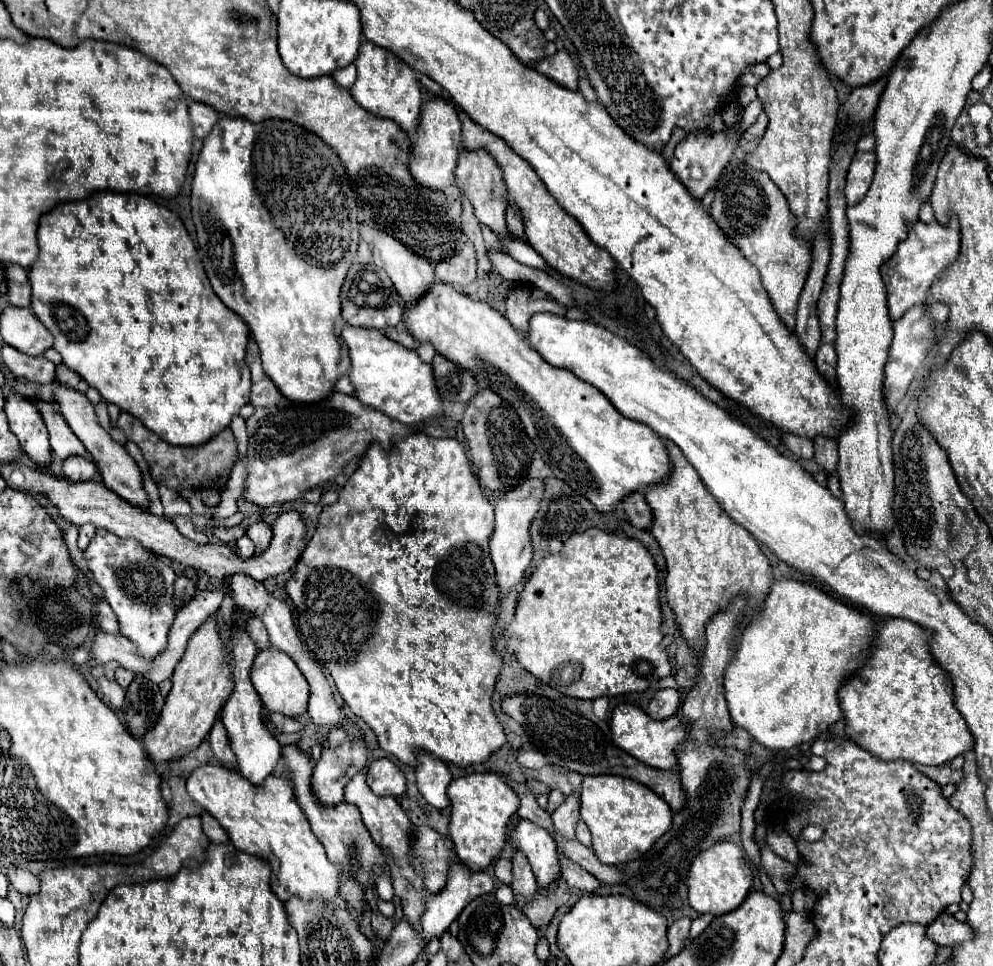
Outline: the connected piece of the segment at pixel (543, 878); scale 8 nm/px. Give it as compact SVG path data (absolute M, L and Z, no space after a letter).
M519 820L509 836L509 842L515 850L527 856L539 886L547 888L559 872L555 840L551 838L551 834L531 820Z

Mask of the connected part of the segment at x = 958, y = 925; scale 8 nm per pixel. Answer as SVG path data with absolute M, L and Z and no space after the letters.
M943 912L937 918L937 922L927 926L925 934L929 940L933 940L939 946L955 946L963 940L969 940L973 930L969 930L969 926L965 922L957 922L955 916L949 916L947 912Z

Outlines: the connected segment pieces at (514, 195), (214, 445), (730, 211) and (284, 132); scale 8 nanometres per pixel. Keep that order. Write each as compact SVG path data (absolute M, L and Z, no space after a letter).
M457 108L457 110L459 110L461 124L463 124L463 130L461 130L463 148L465 150L487 150L495 158L495 162L499 164L499 168L503 172L503 182L507 186L507 204L515 204L523 214L527 242L559 274L565 274L591 288L601 288L601 290L615 288L613 270L617 264L611 258L611 254L607 250L603 250L601 246L597 246L591 238L587 238L587 232L583 230L583 226L557 204L557 200L549 194L543 180L539 180L537 172L531 168L531 164L525 158L521 158L503 138L491 134L489 130L485 130L477 122L473 122L465 110L461 110L461 108Z
M121 412L119 420L117 420L117 428L125 434L127 440L135 442L141 448L141 452L143 452L149 468L151 468L153 480L165 484L169 490L173 490L177 494L179 492L199 490L199 488L207 486L207 482L211 482L213 478L221 476L229 468L233 468L235 462L237 462L237 440L233 438L231 428L221 430L209 442L199 444L199 446L173 446L173 444L167 444L155 432L147 430L141 420L137 420L135 416L131 416L127 412Z
M733 160L715 182L715 200L711 204L711 218L723 230L723 234L741 250L741 254L759 270L763 288L781 318L781 322L793 330L799 294L805 286L805 278L811 264L811 250L805 242L793 236L795 216L783 192L773 180L743 162Z
M221 116L219 122L209 132L209 136L203 140L203 148L195 162L193 184L191 184L191 214L197 228L199 252L203 256L209 282L215 294L221 298L221 302L225 302L227 308L231 308L235 314L239 314L247 322L253 338L259 344L265 374L275 382L275 386L279 386L279 390L283 390L283 394L289 394L289 398L295 402L319 402L319 398L325 398L327 394L331 394L335 380L347 374L347 366L351 364L347 358L347 352L341 352L339 330L343 330L347 322L343 322L341 318L339 290L349 266L355 260L357 242L359 242L357 198L351 190L351 182L339 154L329 144L325 144L317 134L289 120L271 118L263 122L249 122L247 118L239 118L239 116L237 118Z

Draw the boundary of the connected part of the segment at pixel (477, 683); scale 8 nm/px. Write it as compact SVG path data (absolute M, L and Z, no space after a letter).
M419 432L399 442L399 446L391 446L391 450L371 444L371 450L367 450L367 458L363 458L359 468L351 474L347 486L339 492L337 504L323 508L317 528L305 552L301 554L291 580L287 580L285 584L285 590L297 608L299 630L303 630L301 634L307 642L307 648L329 670L341 698L353 710L353 714L365 720L369 728L375 732L379 746L385 752L399 758L401 762L405 762L407 766L415 766L415 752L425 750L441 760L465 768L469 764L485 762L489 754L493 754L505 744L505 732L491 710L493 686L503 666L503 660L493 650L493 628L497 624L499 590L495 590L495 568L491 566L489 558L491 534L493 506L483 496L471 472L471 464L467 460L463 444L459 444L455 438L433 438L429 434Z

